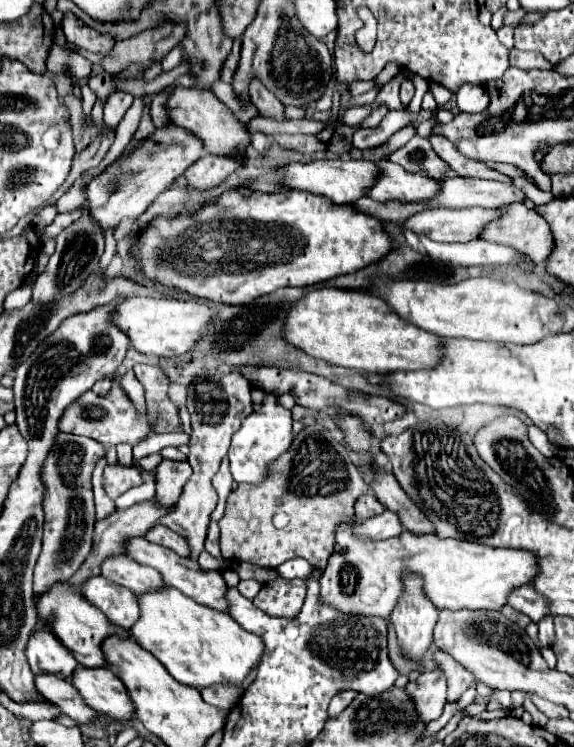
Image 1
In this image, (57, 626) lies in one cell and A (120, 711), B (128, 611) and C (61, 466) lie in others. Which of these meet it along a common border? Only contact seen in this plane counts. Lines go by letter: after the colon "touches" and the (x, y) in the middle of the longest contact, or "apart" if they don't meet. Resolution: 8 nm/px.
A: touches (92, 667)
B: touches (102, 612)
C: touches (49, 588)

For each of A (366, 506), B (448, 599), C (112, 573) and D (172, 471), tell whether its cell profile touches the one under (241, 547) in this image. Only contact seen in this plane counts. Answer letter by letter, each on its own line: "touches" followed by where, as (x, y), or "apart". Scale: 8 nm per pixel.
A: touches (357, 499)
B: touches (333, 541)
C: apart
D: apart

